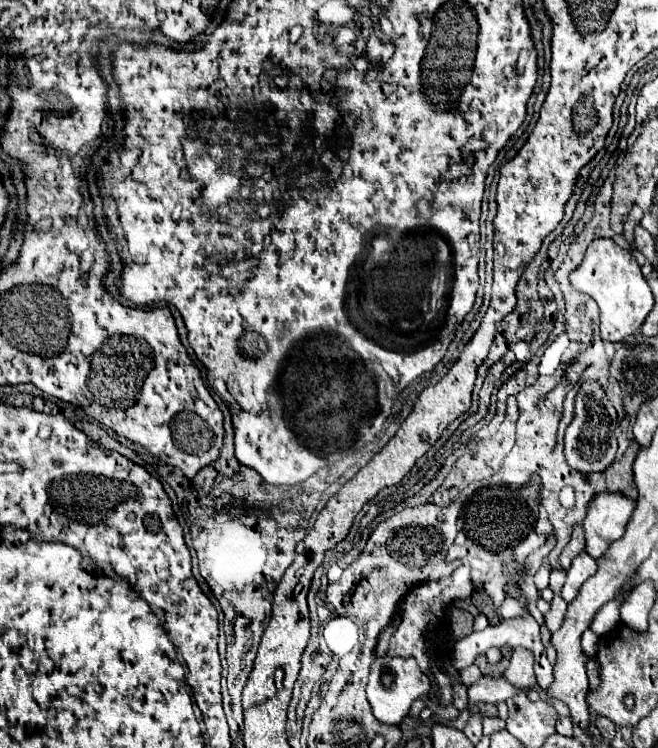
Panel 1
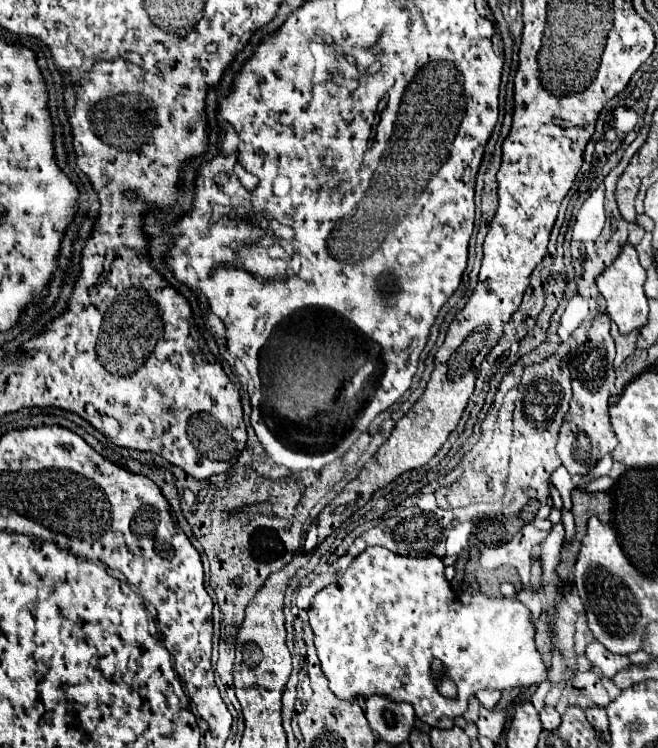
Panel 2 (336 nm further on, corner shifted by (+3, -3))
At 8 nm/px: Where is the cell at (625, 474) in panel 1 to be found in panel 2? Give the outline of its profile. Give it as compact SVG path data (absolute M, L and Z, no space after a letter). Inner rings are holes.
M573 490L573 516L577 524L579 538L585 536L585 524L591 516L599 516L601 522L609 524L613 516L613 498L605 492L585 492Z

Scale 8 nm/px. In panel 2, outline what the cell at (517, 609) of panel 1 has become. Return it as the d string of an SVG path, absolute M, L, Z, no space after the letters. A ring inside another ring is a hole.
M381 546L365 550L353 560L337 584L325 586L313 598L309 622L315 632L315 646L323 674L329 680L329 688L339 698L385 694L393 700L409 702L415 708L417 718L433 728L453 726L453 720L467 710L469 696L483 688L511 690L539 686L549 680L549 668L535 648L535 624L531 612L517 598L509 604L509 598L489 598L480 591L472 592L471 604L461 604L445 578L445 564L437 556L405 558ZM435 658L443 662L443 674L455 682L457 698L439 694L437 678L431 672Z

